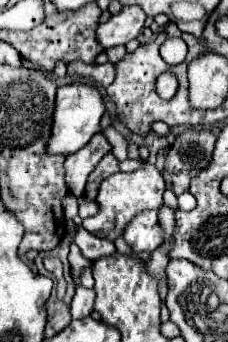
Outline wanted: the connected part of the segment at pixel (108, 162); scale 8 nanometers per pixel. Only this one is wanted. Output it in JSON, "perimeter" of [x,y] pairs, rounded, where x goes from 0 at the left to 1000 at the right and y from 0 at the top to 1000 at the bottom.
{"perimeter":[[[474,444],[474,450],[465,450],[465,456],[421,480],[421,491],[404,497],[404,509],[386,515],[368,579],[412,585],[412,579],[421,579],[421,567],[430,567],[430,544],[439,544],[439,532],[447,532],[465,515],[482,515],[482,509],[518,503],[518,480],[526,480],[526,474],[509,468],[509,456],[500,456],[491,444]]]}

